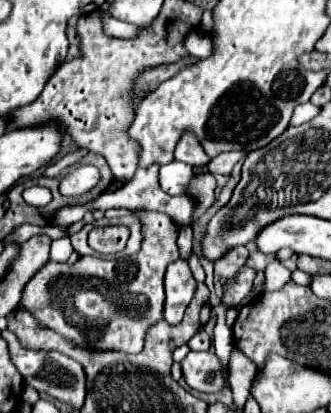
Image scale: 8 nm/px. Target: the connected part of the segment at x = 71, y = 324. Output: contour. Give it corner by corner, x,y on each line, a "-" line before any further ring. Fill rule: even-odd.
156,211
139,213
143,228
141,251
133,257
127,257
125,263
121,259
107,259
107,263
47,263
43,265
25,285
21,303
49,329
57,331
63,337
73,339
77,345
91,349
113,349
125,353
139,353
143,349
143,335
153,321
163,319
163,275
171,261
179,259
177,245
177,227
165,215

